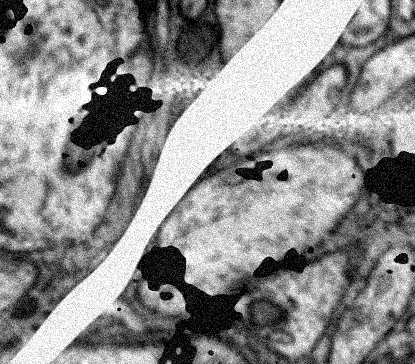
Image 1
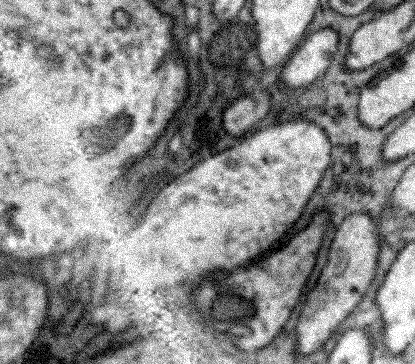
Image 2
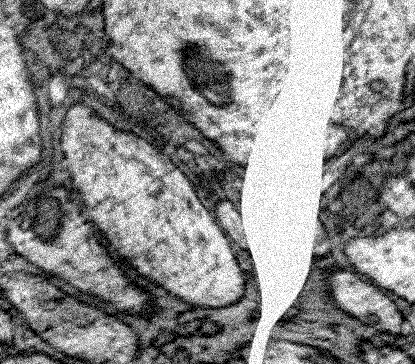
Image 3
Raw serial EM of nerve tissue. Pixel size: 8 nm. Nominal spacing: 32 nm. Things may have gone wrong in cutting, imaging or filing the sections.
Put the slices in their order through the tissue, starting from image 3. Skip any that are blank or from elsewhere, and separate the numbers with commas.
3, 2, 1

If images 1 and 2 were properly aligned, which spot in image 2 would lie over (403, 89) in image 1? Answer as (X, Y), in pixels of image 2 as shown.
(389, 56)

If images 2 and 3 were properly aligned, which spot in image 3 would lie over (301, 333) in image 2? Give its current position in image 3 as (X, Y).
(13, 274)

